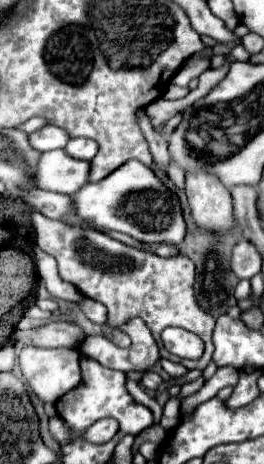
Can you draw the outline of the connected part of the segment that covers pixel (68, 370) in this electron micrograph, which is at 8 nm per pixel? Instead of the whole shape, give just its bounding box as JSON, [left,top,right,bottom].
[19,346,80,402]

